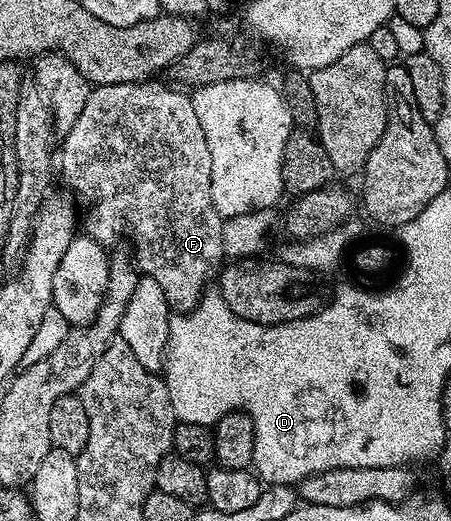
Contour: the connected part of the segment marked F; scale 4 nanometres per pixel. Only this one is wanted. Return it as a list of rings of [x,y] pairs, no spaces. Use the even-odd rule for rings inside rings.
[[[160,82],[94,87],[81,116],[62,137],[57,166],[63,169],[64,180],[91,205],[87,210],[86,237],[111,248],[122,234],[131,234],[138,273],[161,284],[172,311],[186,312],[199,305],[207,281],[211,277],[212,281],[224,265],[221,232],[225,220],[213,208],[213,156],[209,156],[209,140],[205,140],[201,120],[197,120],[191,94]]]

